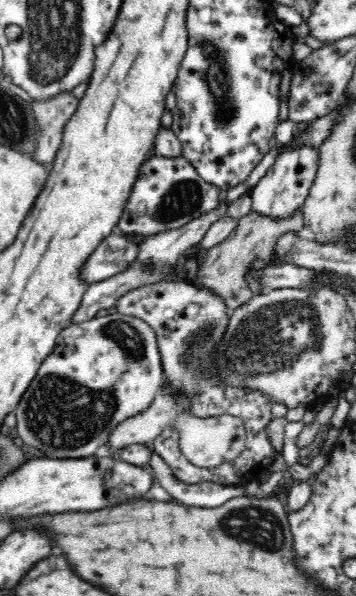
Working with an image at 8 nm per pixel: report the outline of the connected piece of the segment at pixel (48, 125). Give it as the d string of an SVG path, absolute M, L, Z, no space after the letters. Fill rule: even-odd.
M61 91L47 100L33 103L38 124L38 145L29 153L36 162L45 164L55 159L62 147L64 127L74 115L79 101L72 91Z

